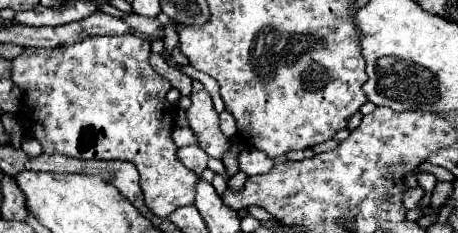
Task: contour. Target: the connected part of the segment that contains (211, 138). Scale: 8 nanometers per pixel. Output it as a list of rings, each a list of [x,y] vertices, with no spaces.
[[[207,91],[191,93],[191,101],[193,105],[191,109],[187,109],[187,119],[199,139],[199,147],[203,147],[209,157],[221,161],[223,155],[233,147],[233,143],[219,131],[219,115],[213,109],[211,95]]]

